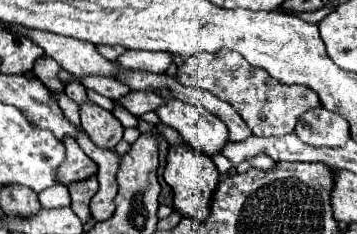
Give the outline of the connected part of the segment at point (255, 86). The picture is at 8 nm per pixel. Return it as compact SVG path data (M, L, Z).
M202 52L198 56L190 56L178 66L176 78L184 86L194 84L200 90L210 90L216 98L232 104L232 108L242 116L254 136L292 134L298 116L308 112L310 108L320 106L318 94L314 90L278 84L278 80L266 76L262 68L254 68L250 62L242 60L238 52Z

